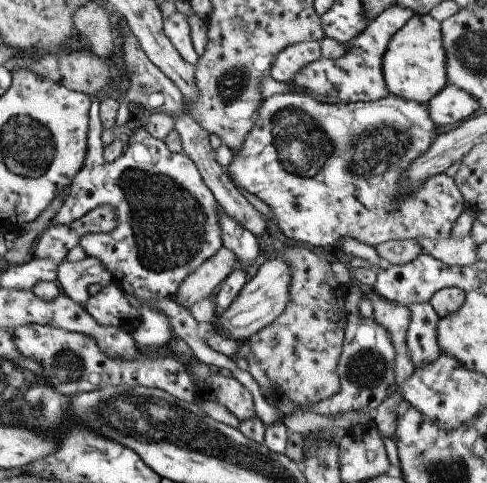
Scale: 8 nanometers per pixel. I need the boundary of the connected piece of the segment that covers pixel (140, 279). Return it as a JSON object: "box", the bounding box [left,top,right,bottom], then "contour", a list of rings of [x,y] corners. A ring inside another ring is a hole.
{"box":[52,97,222,347],"contour":[[[92,97],[91,104],[88,110],[88,123],[87,123],[87,136],[86,136],[86,153],[85,158],[83,159],[82,167],[76,172],[76,175],[71,179],[69,185],[69,190],[65,195],[64,201],[61,203],[60,207],[57,209],[57,212],[53,215],[52,225],[58,225],[58,223],[70,223],[78,217],[82,217],[85,213],[88,213],[91,209],[94,209],[96,206],[106,204],[112,206],[115,209],[117,215],[117,224],[116,228],[107,234],[84,234],[79,239],[79,245],[84,251],[86,256],[92,256],[100,261],[101,265],[104,266],[111,274],[113,283],[118,286],[123,292],[128,292],[134,294],[137,298],[141,299],[141,306],[139,307],[141,322],[138,324],[138,327],[130,332],[132,339],[140,347],[164,347],[165,341],[168,341],[173,335],[170,331],[167,319],[161,313],[158,313],[153,308],[149,307],[150,300],[157,300],[158,298],[168,298],[174,297],[177,287],[180,285],[180,282],[189,274],[192,273],[199,265],[202,265],[211,255],[214,255],[222,246],[221,242],[221,233],[219,232],[219,227],[217,224],[217,217],[215,211],[217,210],[217,203],[214,199],[212,193],[209,192],[209,189],[204,185],[194,162],[184,153],[170,153],[168,148],[165,146],[163,140],[156,139],[152,137],[147,131],[146,128],[138,128],[134,133],[131,133],[127,140],[127,149],[124,153],[121,153],[114,161],[106,163],[103,160],[103,148],[101,147],[100,142],[100,132],[101,132],[101,123],[99,120],[99,106],[98,106],[98,97]]]}

